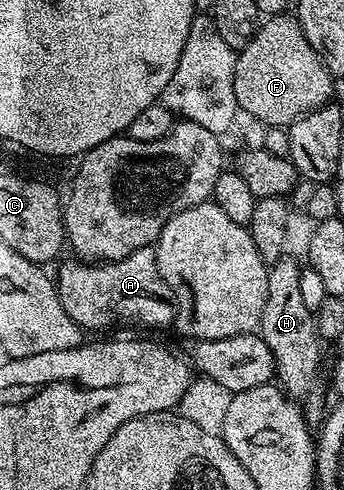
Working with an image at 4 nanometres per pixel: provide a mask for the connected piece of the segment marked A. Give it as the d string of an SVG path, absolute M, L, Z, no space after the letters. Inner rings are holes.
M155 246L138 249L113 263L89 265L84 261L71 262L61 265L60 276L56 275L54 282L62 308L85 332L112 327L116 319L121 319L124 323L137 323L140 327L168 327L175 321L176 311L178 312L176 292L170 289L170 285L166 285L166 281L158 273Z

